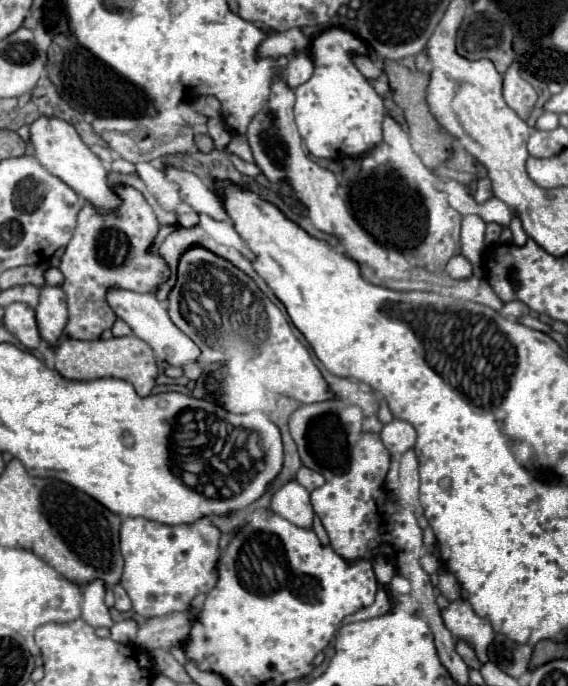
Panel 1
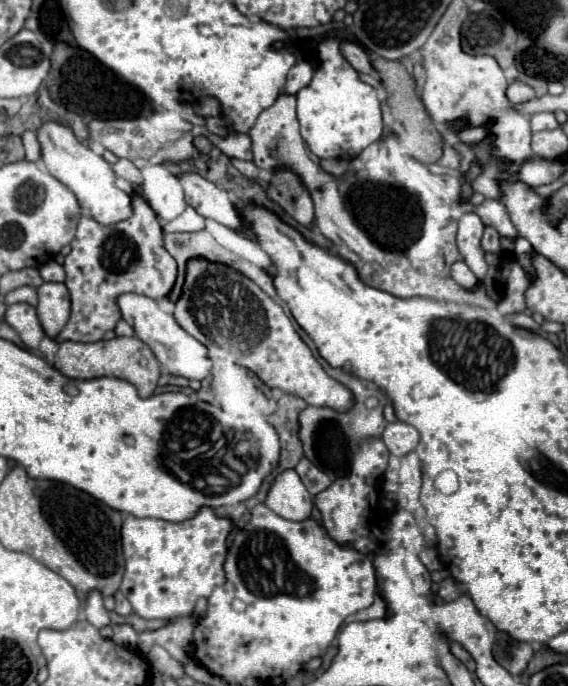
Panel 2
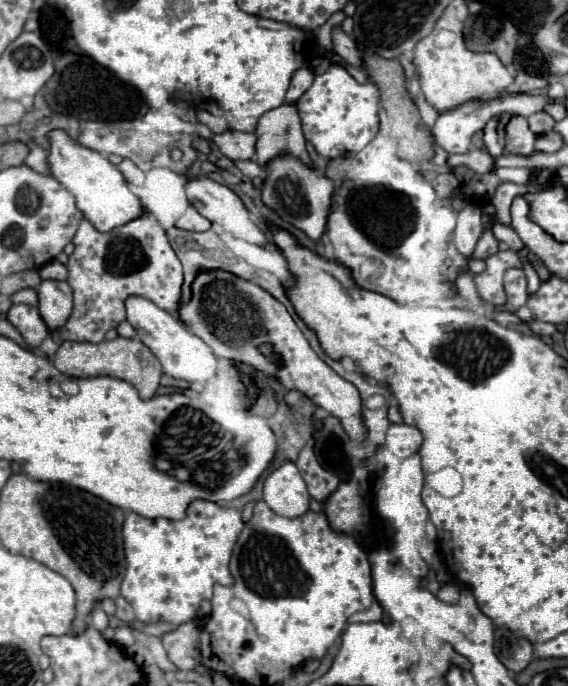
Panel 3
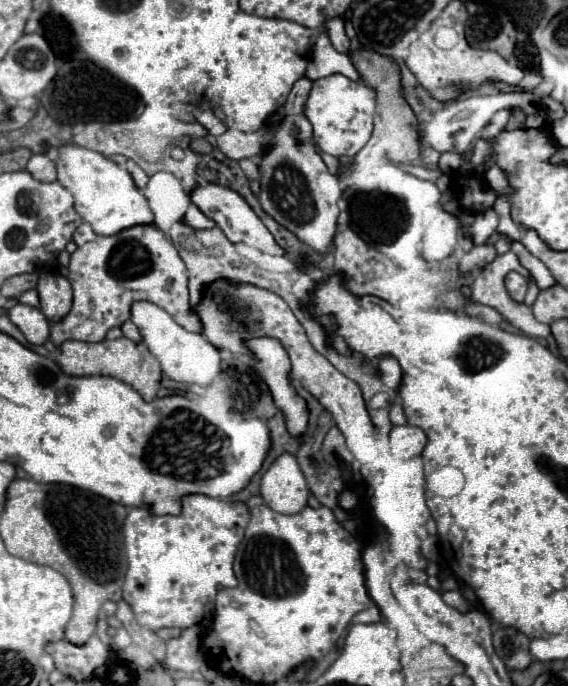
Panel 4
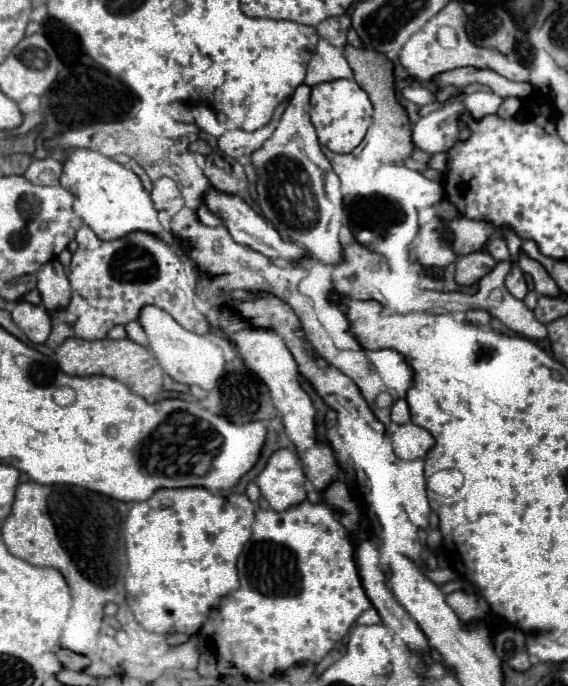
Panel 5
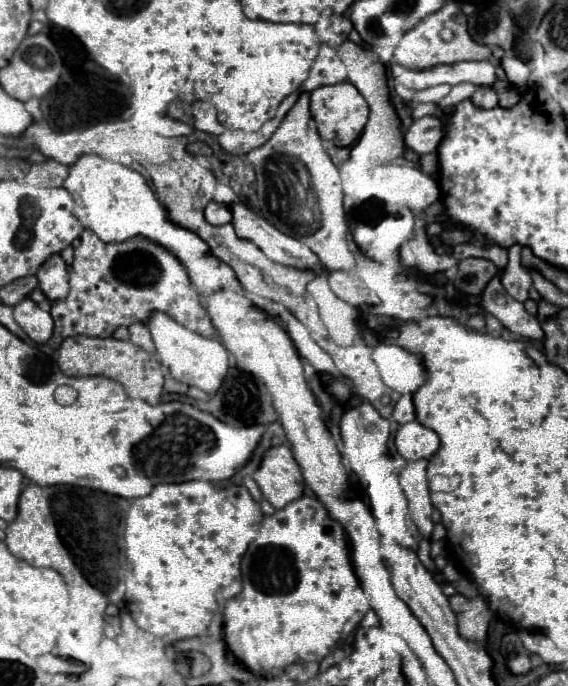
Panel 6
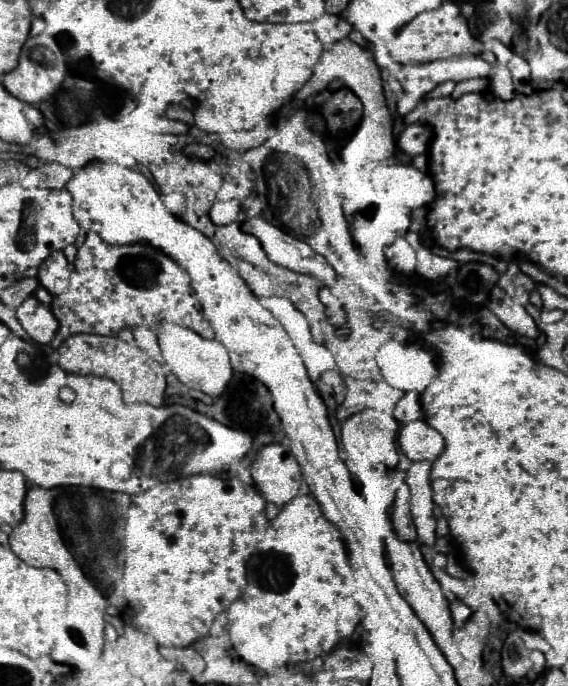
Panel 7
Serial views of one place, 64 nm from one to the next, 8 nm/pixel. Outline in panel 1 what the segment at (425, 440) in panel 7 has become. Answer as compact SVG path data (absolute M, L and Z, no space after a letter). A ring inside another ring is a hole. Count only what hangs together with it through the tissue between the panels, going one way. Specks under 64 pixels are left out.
M392 420L390 424L384 424L380 438L392 454L402 454L414 446L416 430L404 420Z

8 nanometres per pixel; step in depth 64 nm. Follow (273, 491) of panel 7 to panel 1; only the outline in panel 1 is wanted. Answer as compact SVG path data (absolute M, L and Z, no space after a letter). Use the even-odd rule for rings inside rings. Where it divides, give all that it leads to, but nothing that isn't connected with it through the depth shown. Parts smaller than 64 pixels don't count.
M288 482L284 488L280 488L272 496L270 508L298 528L312 528L314 512L310 504L310 492L298 482Z

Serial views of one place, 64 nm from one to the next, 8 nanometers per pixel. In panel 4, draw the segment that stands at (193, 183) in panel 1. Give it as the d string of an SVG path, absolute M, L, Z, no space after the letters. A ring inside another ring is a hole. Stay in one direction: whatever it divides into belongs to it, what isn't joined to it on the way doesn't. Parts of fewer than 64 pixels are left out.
M206 184L206 186L196 186L192 192L190 192L190 200L192 204L196 204L202 214L210 220L214 220L218 224L218 228L226 234L226 238L230 242L246 242L248 246L254 246L262 252L268 252L268 254L284 254L282 248L274 242L272 234L266 230L266 226L262 224L262 220L254 214L254 210L246 204L246 200L230 190L228 186L222 186L222 184Z

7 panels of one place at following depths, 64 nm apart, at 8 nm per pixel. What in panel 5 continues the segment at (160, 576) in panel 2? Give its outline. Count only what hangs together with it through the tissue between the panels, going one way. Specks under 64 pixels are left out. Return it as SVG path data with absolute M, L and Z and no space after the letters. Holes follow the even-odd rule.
M178 488L158 490L150 500L136 502L126 518L126 602L142 628L156 634L196 634L206 622L212 608L218 606L220 598L236 590L238 572L236 560L250 536L254 516L254 504L246 494L212 494L204 488Z

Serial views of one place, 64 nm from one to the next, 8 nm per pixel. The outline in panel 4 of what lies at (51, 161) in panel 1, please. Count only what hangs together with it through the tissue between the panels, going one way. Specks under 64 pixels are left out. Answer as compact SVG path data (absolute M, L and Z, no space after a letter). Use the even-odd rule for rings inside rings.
M62 144L58 146L56 172L58 172L58 182L68 192L72 192L76 200L74 202L76 212L94 228L96 234L110 236L124 228L136 224L150 224L154 220L154 214L148 208L146 198L136 190L132 176L100 152L74 144Z

